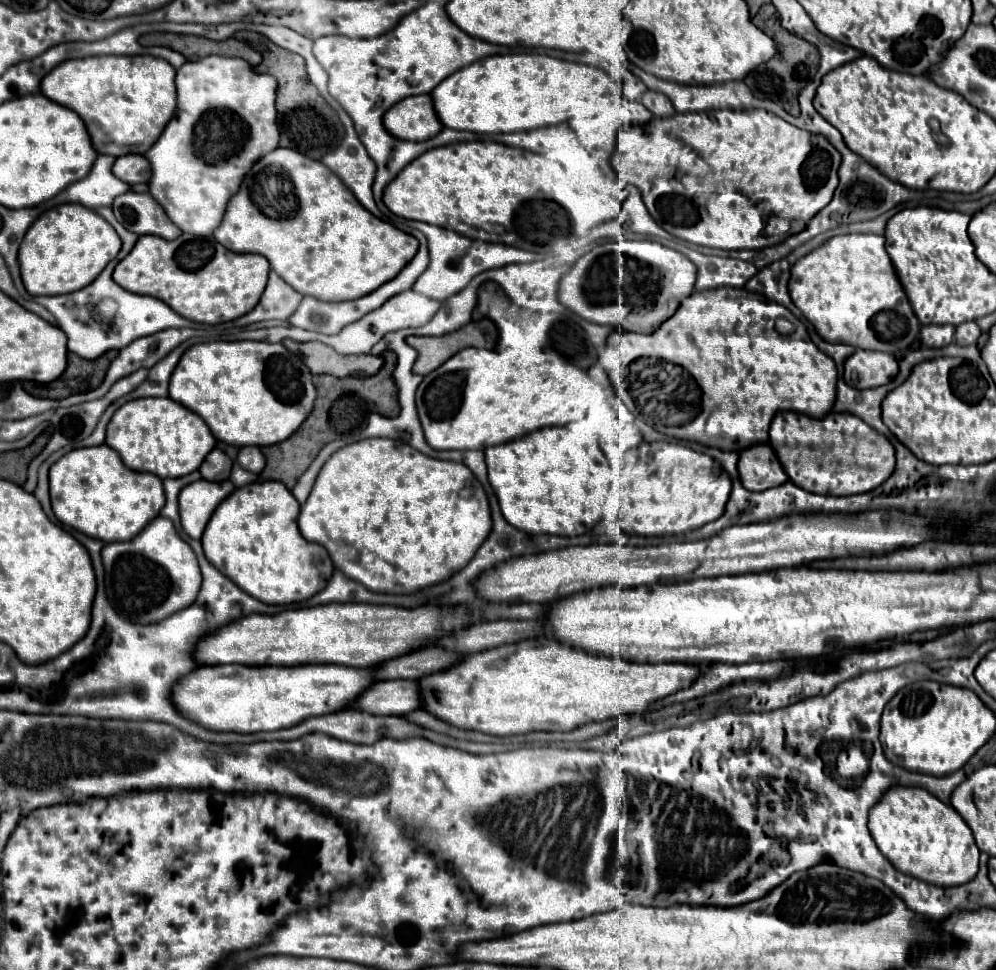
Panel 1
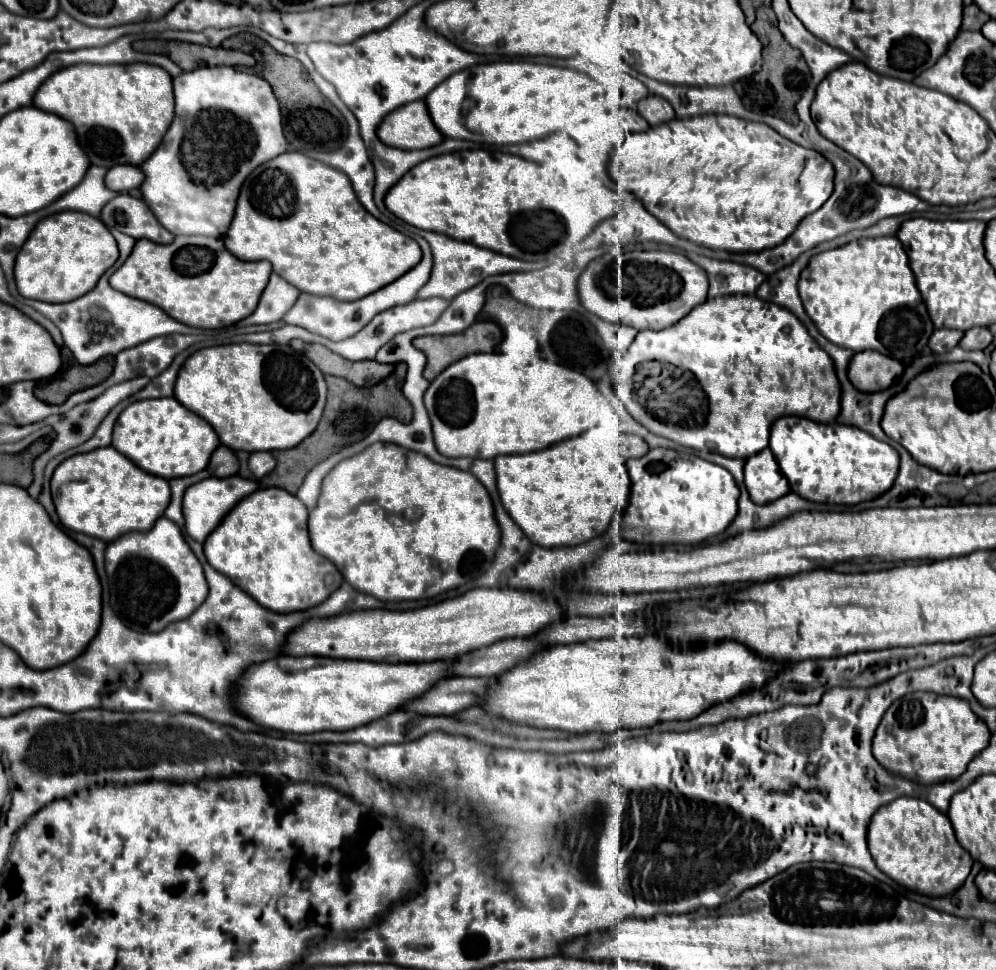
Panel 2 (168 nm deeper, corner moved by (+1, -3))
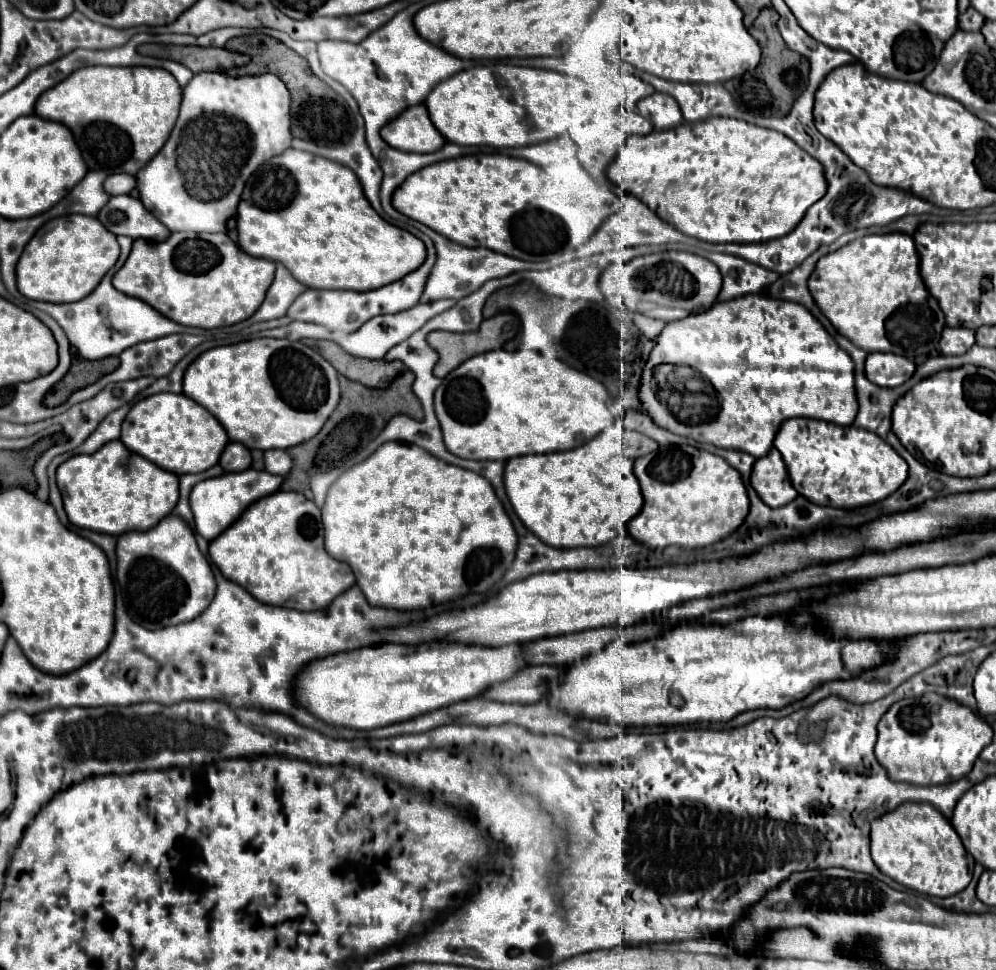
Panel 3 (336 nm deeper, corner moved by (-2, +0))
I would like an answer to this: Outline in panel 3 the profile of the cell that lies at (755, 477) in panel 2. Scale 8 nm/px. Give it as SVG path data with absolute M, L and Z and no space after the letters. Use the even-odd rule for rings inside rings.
M771 449L767 457L761 457L753 465L751 485L769 507L781 507L797 497L797 491L791 485L787 467L777 449Z

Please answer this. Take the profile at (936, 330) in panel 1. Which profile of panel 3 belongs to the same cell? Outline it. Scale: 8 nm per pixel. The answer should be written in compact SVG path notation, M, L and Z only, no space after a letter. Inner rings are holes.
M945 327L939 345L941 345L943 355L963 355L965 351L971 349L973 343L975 343L975 331L973 329Z

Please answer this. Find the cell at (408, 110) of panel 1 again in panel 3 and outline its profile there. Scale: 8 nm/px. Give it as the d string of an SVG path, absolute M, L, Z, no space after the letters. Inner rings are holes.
M425 105L407 107L381 129L381 137L387 145L411 153L431 153L445 143L445 137L431 125Z

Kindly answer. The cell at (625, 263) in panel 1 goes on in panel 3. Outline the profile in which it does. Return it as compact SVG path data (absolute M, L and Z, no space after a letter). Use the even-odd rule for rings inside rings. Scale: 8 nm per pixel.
M663 251L635 257L625 265L611 263L601 273L599 287L611 307L639 311L645 317L669 323L709 309L721 289L721 273L711 261L699 255L683 251Z

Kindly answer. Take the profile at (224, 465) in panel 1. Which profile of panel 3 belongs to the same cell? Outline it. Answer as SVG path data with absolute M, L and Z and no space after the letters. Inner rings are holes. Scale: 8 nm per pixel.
M227 443L227 447L221 453L219 465L225 471L243 471L251 465L251 453L241 443Z

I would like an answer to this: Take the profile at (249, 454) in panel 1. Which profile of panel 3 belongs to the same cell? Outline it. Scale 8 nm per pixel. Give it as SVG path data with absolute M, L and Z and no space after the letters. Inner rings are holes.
M279 449L265 451L263 459L265 459L265 471L273 475L287 475L291 469L291 459L285 451L279 451Z

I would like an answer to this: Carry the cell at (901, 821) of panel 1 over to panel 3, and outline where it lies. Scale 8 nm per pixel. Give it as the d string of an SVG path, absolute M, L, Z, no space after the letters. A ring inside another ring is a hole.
M903 803L871 823L871 857L881 873L893 881L933 897L951 897L971 881L973 859L963 849L959 835L933 805Z

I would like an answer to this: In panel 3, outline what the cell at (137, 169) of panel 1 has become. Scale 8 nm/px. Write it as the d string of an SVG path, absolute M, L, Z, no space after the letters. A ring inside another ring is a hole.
M129 173L109 175L105 179L105 183L103 183L103 187L105 187L105 191L109 195L127 195L127 193L131 193L135 189L135 185L137 185L137 179L133 175L129 175Z

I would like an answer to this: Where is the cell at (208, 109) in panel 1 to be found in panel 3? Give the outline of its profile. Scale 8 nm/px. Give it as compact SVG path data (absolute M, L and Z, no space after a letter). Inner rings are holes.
M199 73L183 87L181 113L175 129L163 149L137 173L139 197L147 211L151 211L171 231L193 233L229 233L235 229L237 205L249 175L273 155L291 147L289 133L289 91L285 83L271 75L229 77L225 73Z

